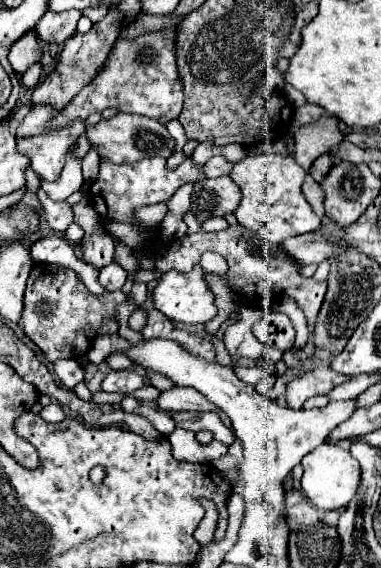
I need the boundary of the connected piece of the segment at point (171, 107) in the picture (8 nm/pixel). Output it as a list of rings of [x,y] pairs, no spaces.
[[[173,25],[163,27],[159,31],[143,33],[135,39],[117,37],[99,75],[89,85],[85,85],[63,109],[55,109],[49,103],[33,105],[17,129],[17,139],[41,135],[45,131],[53,131],[53,127],[67,127],[69,123],[73,123],[73,119],[87,119],[89,115],[105,111],[109,107],[123,113],[151,117],[157,119],[159,123],[167,123],[179,117],[183,107],[183,91],[181,91],[181,79],[177,75],[177,63],[175,63],[177,55],[173,47],[175,47]]]

